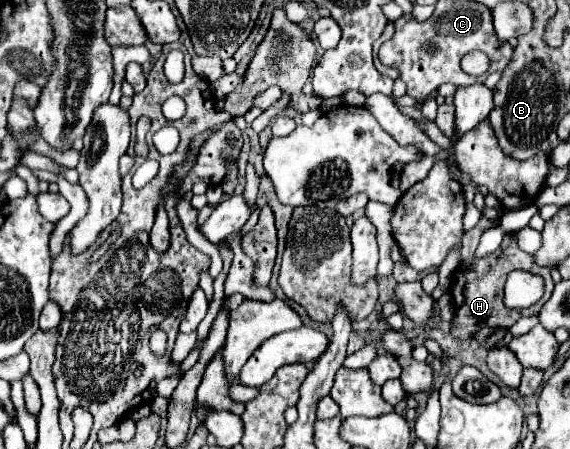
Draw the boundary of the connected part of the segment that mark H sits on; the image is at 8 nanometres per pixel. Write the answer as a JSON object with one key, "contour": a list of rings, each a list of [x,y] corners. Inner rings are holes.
{"contour":[[[481,217],[481,221],[463,235],[463,247],[461,247],[461,263],[459,267],[463,269],[461,277],[465,277],[465,287],[463,287],[463,293],[457,293],[457,283],[453,283],[451,287],[451,293],[455,297],[455,327],[451,329],[451,335],[453,337],[459,337],[461,341],[465,339],[473,339],[483,327],[503,327],[503,329],[509,329],[517,319],[521,319],[521,311],[519,309],[507,309],[505,303],[503,303],[503,287],[505,287],[505,281],[507,281],[507,273],[511,271],[527,271],[527,273],[533,273],[533,275],[541,275],[545,279],[545,293],[541,297],[541,303],[545,303],[545,299],[551,297],[551,291],[553,291],[553,281],[551,281],[551,275],[549,275],[549,267],[543,267],[539,269],[539,265],[535,265],[533,257],[519,251],[517,243],[505,235],[503,237],[503,243],[501,247],[487,255],[485,259],[479,259],[479,261],[473,261],[471,255],[477,247],[477,241],[481,237],[481,233],[485,229],[493,227],[491,221],[487,217]]]}

